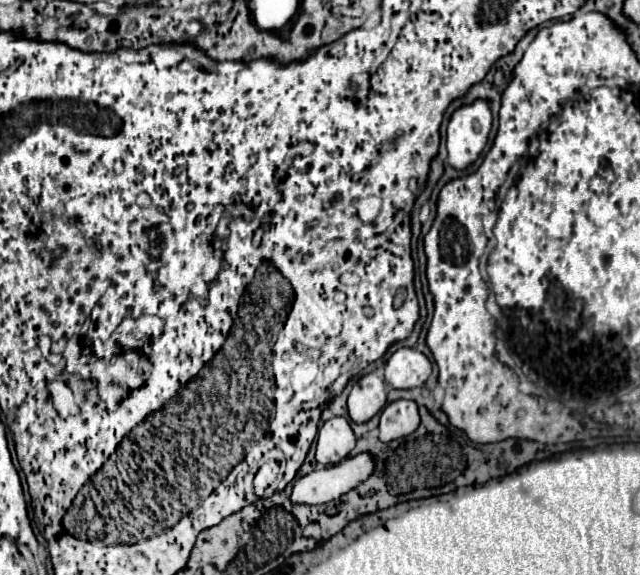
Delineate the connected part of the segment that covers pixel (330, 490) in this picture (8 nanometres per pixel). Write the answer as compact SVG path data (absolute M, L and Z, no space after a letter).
M361 453L357 457L345 459L333 467L327 467L323 471L313 471L303 475L301 479L295 481L293 485L293 493L291 493L291 503L293 505L323 505L323 503L331 503L335 499L339 499L341 495L345 495L347 491L351 491L353 487L361 485L369 475L373 473L373 459L369 453Z

